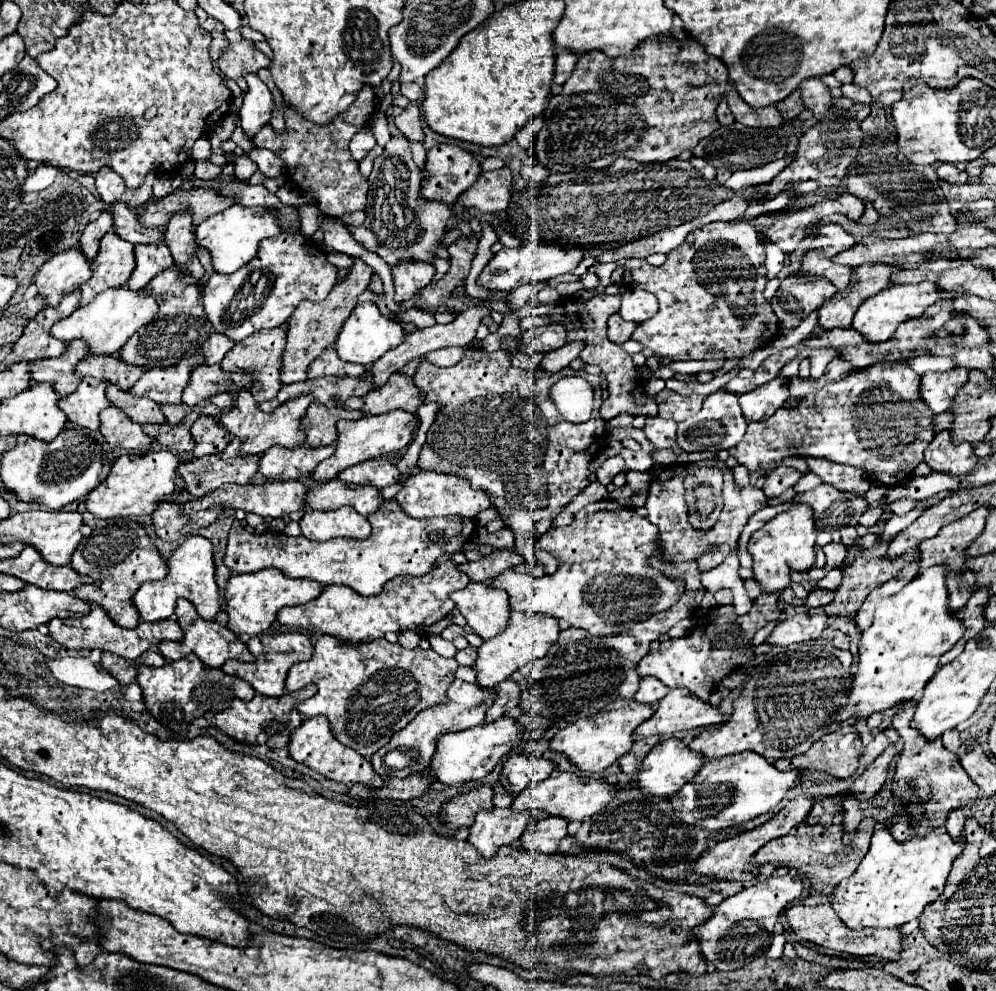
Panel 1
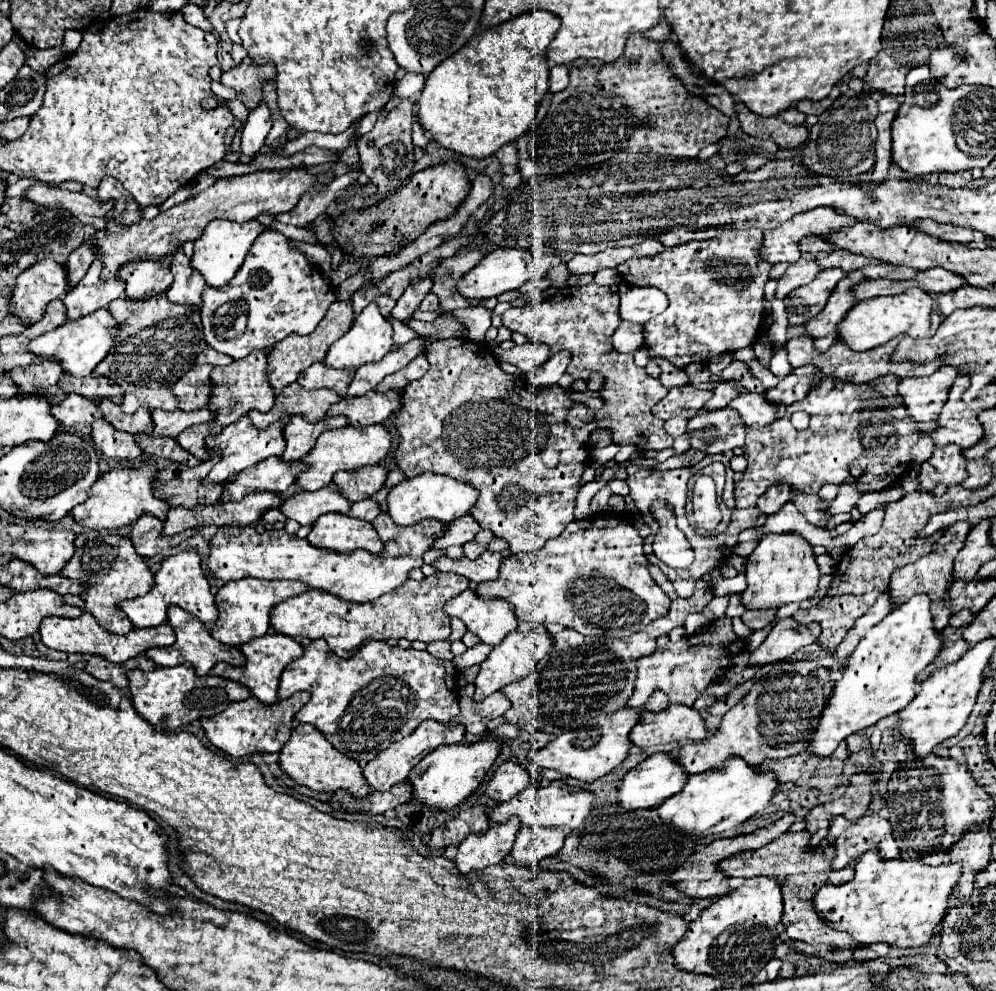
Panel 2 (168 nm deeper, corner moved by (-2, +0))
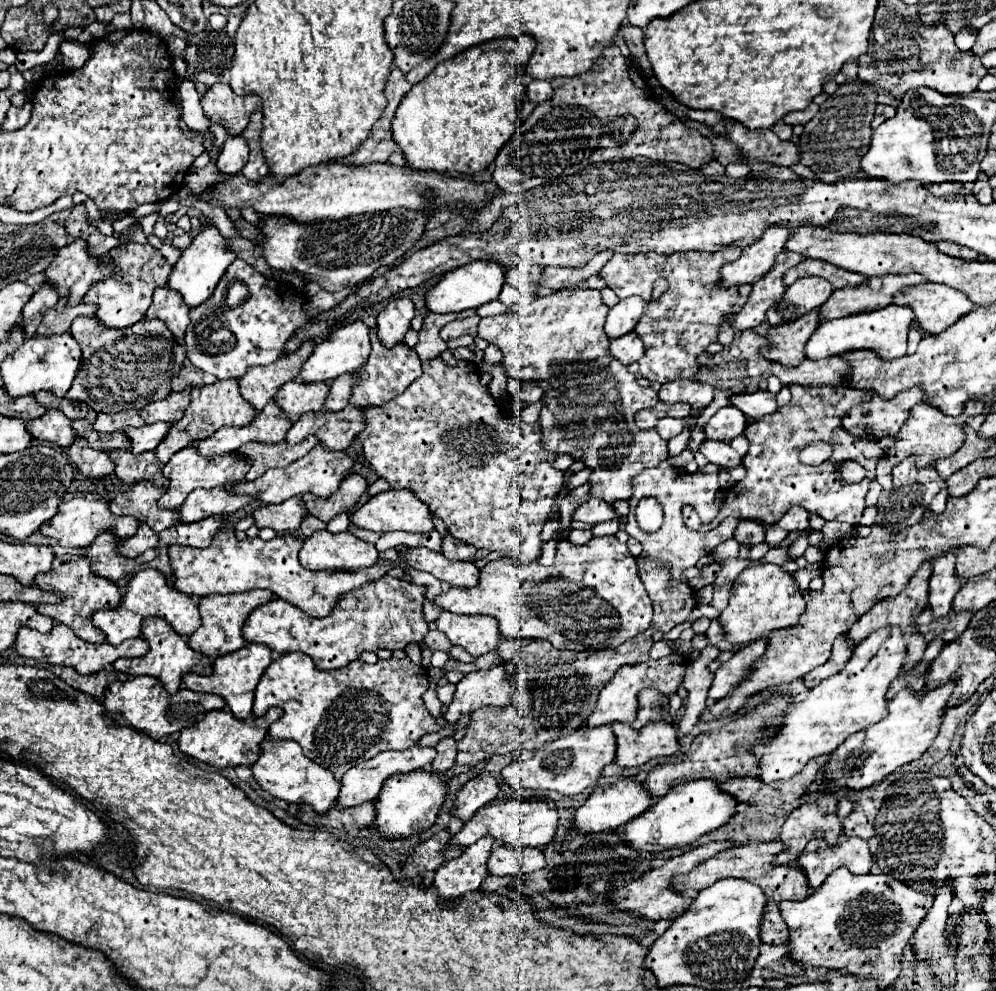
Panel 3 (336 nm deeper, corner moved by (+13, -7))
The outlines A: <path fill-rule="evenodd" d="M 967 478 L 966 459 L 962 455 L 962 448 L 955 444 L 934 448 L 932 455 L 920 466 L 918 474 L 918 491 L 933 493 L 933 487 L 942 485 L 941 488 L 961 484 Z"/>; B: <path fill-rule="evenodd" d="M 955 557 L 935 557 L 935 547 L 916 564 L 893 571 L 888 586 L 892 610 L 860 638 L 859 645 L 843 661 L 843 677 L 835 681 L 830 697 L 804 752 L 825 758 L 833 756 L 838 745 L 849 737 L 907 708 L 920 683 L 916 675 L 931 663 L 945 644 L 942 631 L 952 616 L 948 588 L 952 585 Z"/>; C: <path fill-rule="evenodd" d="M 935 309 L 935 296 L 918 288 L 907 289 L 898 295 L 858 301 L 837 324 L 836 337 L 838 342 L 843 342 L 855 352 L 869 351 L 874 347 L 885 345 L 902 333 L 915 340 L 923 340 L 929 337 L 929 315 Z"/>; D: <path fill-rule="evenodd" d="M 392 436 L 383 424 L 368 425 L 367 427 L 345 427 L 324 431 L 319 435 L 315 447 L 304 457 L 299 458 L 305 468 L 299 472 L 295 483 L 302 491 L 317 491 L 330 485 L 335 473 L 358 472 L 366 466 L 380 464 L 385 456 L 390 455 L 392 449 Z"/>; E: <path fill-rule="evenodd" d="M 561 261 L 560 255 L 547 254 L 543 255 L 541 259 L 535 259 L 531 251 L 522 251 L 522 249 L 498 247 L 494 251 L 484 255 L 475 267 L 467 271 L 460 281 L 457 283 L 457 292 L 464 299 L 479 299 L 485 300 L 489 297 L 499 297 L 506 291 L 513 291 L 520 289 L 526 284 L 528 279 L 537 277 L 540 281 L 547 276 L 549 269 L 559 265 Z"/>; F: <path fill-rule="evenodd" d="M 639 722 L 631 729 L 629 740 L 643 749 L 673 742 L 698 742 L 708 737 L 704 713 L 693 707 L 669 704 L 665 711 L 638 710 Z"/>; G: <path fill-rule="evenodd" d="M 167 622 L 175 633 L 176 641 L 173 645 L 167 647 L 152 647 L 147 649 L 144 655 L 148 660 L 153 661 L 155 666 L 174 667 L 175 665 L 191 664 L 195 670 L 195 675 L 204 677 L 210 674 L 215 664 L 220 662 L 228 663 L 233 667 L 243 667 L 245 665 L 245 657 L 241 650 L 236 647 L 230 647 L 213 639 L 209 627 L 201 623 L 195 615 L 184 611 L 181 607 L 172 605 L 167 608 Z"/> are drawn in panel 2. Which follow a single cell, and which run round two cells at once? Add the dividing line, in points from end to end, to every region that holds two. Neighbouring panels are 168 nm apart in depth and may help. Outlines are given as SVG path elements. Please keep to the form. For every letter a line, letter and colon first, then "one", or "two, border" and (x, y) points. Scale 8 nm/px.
A: one
B: two, border (892, 608), (898, 607), (915, 594), (923, 593), (930, 601), (932, 627), (940, 635)
C: one
D: one
E: one
F: one
G: one

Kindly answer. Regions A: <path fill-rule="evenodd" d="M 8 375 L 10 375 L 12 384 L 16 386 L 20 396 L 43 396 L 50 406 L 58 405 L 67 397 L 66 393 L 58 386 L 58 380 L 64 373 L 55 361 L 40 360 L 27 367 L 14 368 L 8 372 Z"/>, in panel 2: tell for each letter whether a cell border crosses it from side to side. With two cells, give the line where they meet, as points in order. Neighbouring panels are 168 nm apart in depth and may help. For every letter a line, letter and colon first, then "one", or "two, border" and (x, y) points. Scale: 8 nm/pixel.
A: one

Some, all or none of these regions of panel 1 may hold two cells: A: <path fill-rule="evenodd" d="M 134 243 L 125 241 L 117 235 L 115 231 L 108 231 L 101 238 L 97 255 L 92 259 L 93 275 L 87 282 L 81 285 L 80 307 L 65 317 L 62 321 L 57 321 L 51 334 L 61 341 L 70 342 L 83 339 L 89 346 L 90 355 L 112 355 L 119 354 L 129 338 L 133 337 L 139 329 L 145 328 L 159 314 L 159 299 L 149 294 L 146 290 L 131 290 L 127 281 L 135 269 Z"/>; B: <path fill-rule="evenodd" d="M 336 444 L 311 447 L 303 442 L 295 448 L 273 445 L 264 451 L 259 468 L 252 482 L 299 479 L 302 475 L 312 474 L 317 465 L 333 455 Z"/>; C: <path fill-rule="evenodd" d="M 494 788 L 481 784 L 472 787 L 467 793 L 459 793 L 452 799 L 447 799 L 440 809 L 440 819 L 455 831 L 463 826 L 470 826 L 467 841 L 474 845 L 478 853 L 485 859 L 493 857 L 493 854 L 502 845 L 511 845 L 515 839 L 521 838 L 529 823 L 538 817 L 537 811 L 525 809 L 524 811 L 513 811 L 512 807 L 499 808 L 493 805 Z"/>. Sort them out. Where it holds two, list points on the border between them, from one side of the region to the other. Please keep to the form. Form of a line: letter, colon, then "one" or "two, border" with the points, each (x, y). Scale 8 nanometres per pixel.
A: two, border (126, 284), (105, 288), (91, 300), (80, 306)
B: one
C: two, border (493, 807), (482, 807), (476, 813), (474, 821), (470, 826)

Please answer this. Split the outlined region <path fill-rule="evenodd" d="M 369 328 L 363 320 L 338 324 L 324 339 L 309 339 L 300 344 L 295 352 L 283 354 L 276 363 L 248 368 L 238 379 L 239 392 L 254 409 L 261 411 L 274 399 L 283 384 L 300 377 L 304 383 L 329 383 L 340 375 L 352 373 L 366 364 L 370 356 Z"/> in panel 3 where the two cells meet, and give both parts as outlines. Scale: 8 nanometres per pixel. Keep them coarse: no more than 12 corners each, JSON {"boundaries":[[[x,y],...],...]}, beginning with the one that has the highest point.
{"boundaries":[[[363,320],[338,324],[300,370],[304,383],[362,368],[371,353]],[[305,340],[276,363],[248,368],[239,392],[261,411],[299,377],[318,344]]]}

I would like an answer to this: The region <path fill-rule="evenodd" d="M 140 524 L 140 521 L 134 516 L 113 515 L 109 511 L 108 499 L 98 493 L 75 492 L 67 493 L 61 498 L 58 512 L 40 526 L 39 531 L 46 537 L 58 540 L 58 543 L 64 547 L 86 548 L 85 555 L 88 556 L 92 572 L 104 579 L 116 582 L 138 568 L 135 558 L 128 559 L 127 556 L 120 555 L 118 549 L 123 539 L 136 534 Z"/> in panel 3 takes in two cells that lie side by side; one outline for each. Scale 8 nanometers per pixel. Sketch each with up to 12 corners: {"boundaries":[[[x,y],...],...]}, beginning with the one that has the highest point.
{"boundaries":[[[67,493],[40,526],[64,547],[86,548],[106,531],[120,539],[140,521],[113,515],[98,493]],[[106,531],[87,546],[94,574],[116,582],[138,568]]]}

